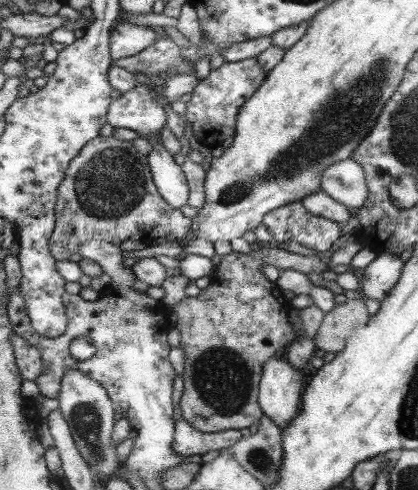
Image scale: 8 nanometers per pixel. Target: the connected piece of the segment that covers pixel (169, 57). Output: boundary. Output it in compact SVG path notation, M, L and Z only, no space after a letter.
M170 37L158 38L156 43L142 52L128 58L114 60L114 65L124 67L132 74L138 72L146 74L153 84L155 84L156 75L166 69L174 69L178 74L190 75L195 72L193 66L182 58L181 48Z

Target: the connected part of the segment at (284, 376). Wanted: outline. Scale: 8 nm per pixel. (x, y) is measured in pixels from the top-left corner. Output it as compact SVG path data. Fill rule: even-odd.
M270 359L261 378L262 412L280 427L298 418L302 396L302 374L285 359Z

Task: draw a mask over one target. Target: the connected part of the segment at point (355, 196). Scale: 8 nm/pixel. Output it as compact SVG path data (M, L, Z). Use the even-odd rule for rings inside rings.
M344 159L325 171L320 188L340 205L357 211L368 197L365 176L366 172L358 161Z

